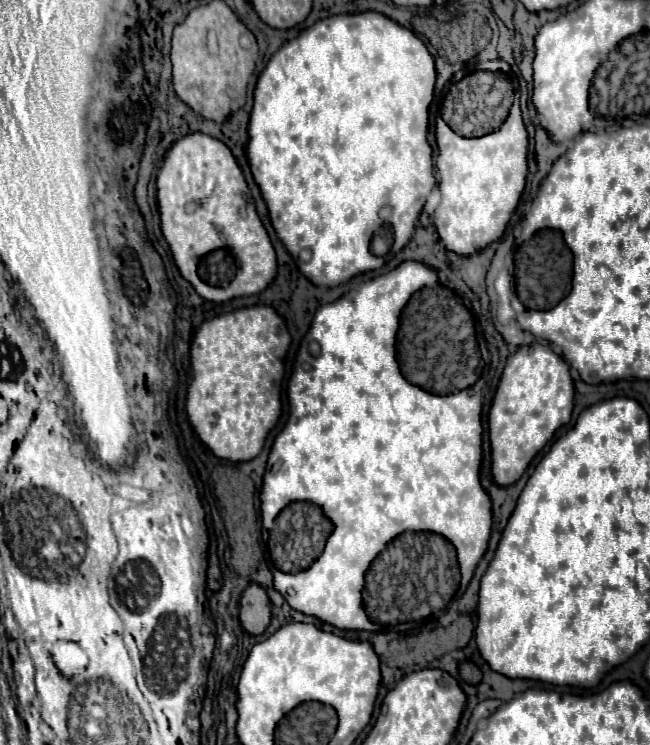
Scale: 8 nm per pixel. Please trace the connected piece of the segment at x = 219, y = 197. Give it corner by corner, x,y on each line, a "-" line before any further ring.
202,132
188,134
174,142
168,150
156,178
158,210
162,234
172,250
174,262
184,280
210,302
228,302
238,296
252,296
262,292
276,276
276,254
270,238
256,214
248,196
248,184
236,164
232,152
220,140

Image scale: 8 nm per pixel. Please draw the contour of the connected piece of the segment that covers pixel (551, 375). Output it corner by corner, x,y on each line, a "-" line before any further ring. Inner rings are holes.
550,344
522,346
508,358
488,412
488,434
492,448
490,472
494,484
510,486
524,474
532,458
548,444
554,432
570,422
572,398
574,384
570,378
570,368

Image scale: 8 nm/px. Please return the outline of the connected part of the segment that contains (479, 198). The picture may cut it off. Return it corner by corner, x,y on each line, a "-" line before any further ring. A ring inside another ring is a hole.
518,96
502,128
482,138
458,136
437,116
436,144
436,170
440,176
438,190
442,202
434,210
432,222
446,250
460,256
472,256
504,234
526,184
528,134
522,122

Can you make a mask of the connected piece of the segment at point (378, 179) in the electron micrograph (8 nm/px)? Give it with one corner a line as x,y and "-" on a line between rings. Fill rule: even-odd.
364,12
364,14
352,14
352,16
348,16
348,14
346,16
332,16
332,18
316,22
308,30
304,30
298,38
286,42
270,58
270,62
266,64
266,68
258,76
252,112
250,112
250,124
248,124
248,136
250,136
248,160
250,160
252,176
254,176
254,182
258,184
262,198
268,206
270,222
272,222
278,238
286,246
286,250
292,256
296,256
302,248
308,248
312,252
312,260
308,264
302,264
300,272
314,286
334,288
334,286
340,286
340,284
348,282
350,278
354,278
362,272
376,270
376,268
384,266
394,254
398,254
398,250
402,250
404,244
410,240
410,234
414,230
418,214
422,212
430,190
436,186
436,180
432,176
432,170
434,170
432,148
426,144
428,106
430,106
432,94
434,94
434,80
436,80
434,60
432,60
430,52
426,50
426,46
422,44
422,40
418,36
414,36
414,32
398,26
396,22
388,20
386,16
382,16
378,12
-
386,204
388,204
388,214
382,212
-
384,226
392,228
392,236
388,236
388,240
386,240
386,244
388,244
386,256
378,256
374,252
374,240
376,240
376,232
380,232

